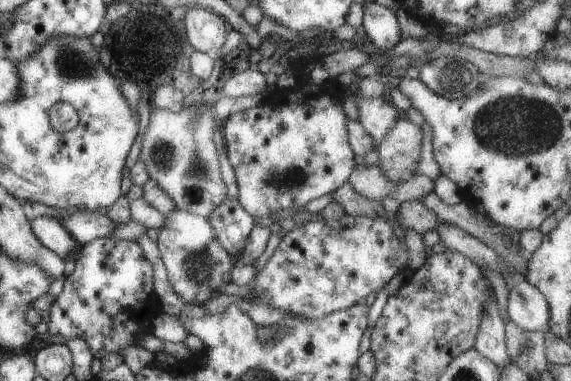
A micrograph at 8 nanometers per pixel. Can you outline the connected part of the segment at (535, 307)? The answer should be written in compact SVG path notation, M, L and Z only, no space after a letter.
M525 278L510 286L507 314L526 331L548 330L549 303L546 296Z

